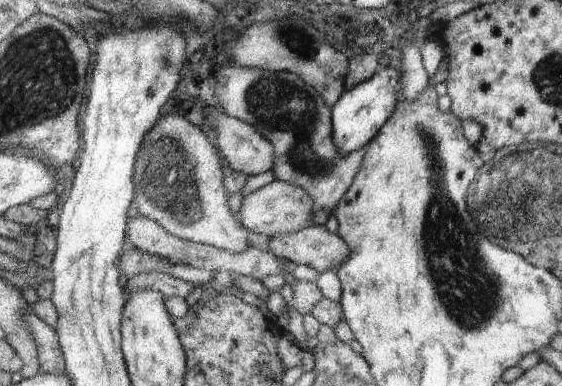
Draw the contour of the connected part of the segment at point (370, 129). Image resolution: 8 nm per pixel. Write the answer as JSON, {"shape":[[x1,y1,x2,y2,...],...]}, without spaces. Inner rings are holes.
{"shape":[[384,67,369,80,358,84,354,90,344,92,340,102,333,108,334,144,338,146,340,154,352,154,366,147,376,137,384,122,392,116,400,90,399,70]]}

